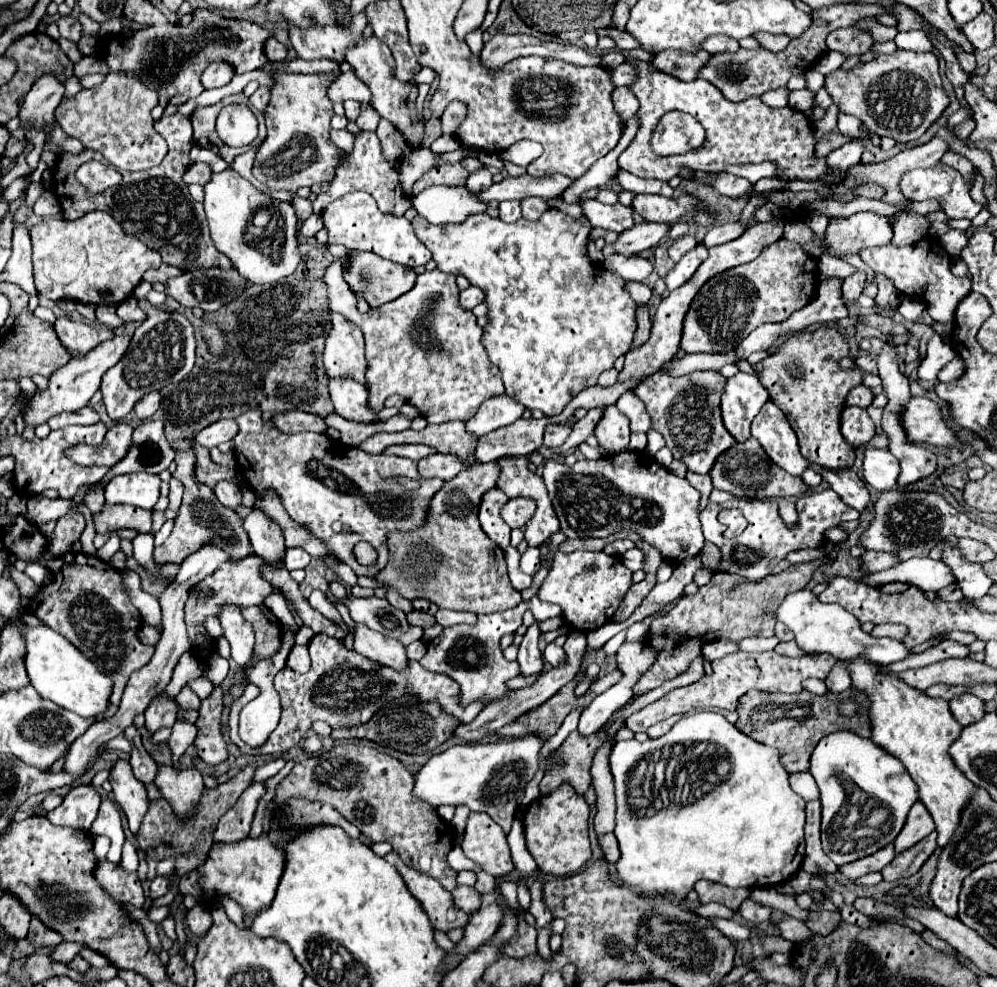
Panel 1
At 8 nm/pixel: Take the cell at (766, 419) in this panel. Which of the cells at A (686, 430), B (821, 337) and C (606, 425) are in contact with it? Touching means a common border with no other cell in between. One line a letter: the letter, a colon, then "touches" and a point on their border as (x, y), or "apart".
A: apart
B: touches (792, 430)
C: apart

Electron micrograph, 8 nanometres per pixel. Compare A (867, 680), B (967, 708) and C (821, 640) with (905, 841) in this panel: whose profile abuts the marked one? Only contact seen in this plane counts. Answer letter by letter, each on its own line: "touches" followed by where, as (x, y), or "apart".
A: touches (929, 813)
B: apart
C: apart

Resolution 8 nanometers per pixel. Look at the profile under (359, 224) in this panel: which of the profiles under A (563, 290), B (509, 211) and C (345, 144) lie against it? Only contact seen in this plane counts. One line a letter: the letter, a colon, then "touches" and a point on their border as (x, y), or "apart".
A: touches (421, 240)
B: apart
C: apart

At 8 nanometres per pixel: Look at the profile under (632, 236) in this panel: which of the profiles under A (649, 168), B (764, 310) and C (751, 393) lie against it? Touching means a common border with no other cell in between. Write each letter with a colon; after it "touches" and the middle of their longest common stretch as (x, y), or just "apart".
A: apart
B: apart
C: apart

